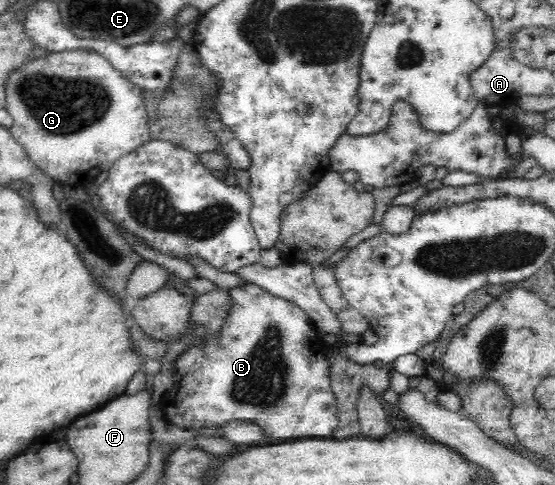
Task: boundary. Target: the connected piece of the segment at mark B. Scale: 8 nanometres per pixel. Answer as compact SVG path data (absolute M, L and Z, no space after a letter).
M247 283L242 287L227 289L229 291L229 304L227 304L227 314L221 328L217 332L205 334L201 338L195 338L197 344L187 344L183 352L173 361L172 381L173 386L165 391L161 400L161 409L165 418L182 429L202 429L214 428L226 425L231 421L251 421L255 422L264 430L264 436L269 438L279 438L279 440L297 440L297 438L325 438L332 436L337 430L338 416L336 398L331 391L329 382L329 371L327 371L326 353L328 346L318 333L313 322L309 320L308 314L299 305L289 303L284 298L275 296L263 290L256 284Z

